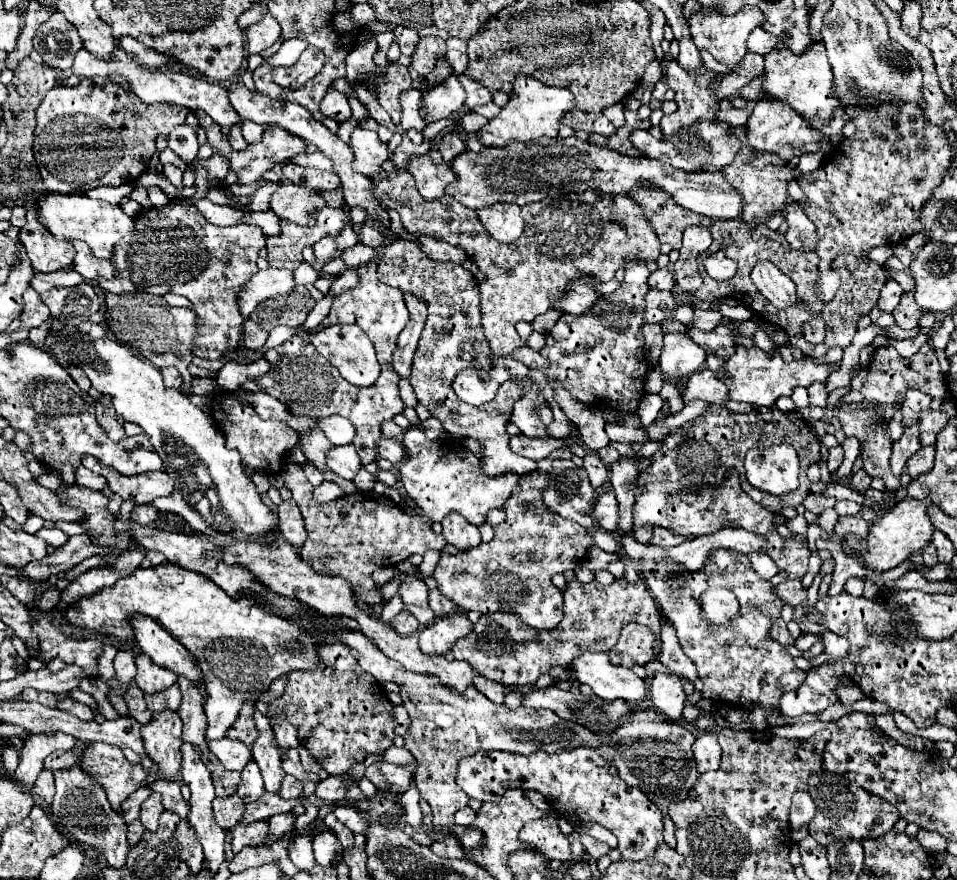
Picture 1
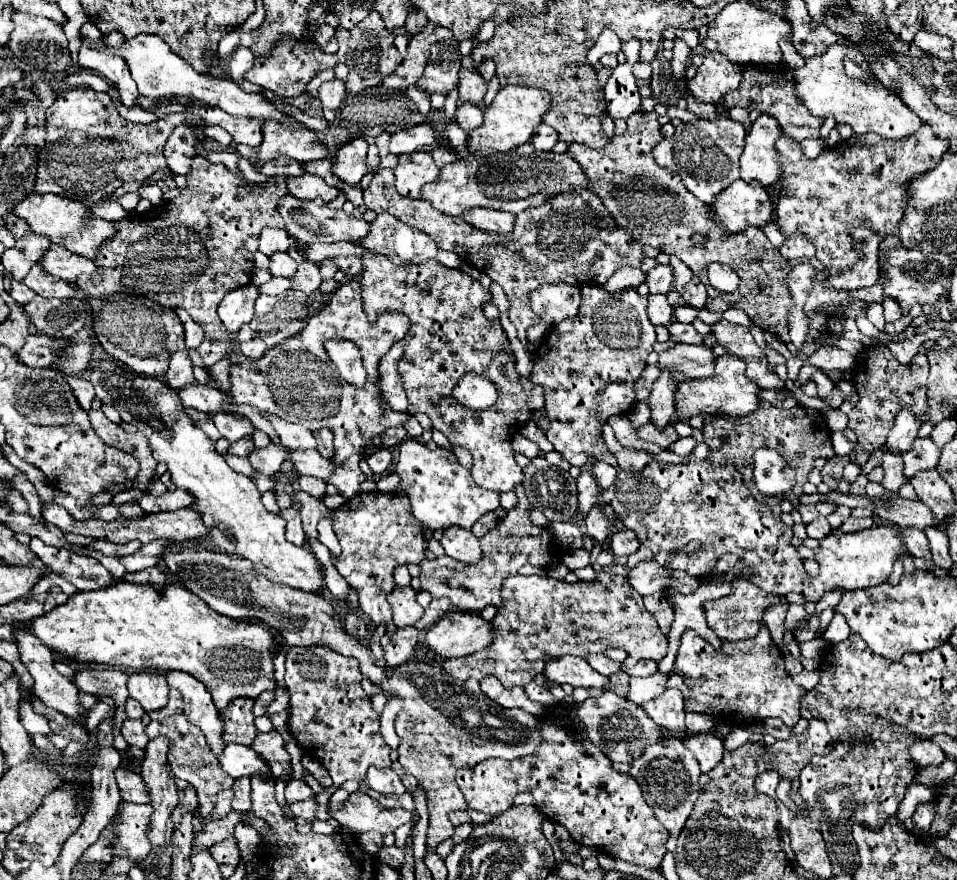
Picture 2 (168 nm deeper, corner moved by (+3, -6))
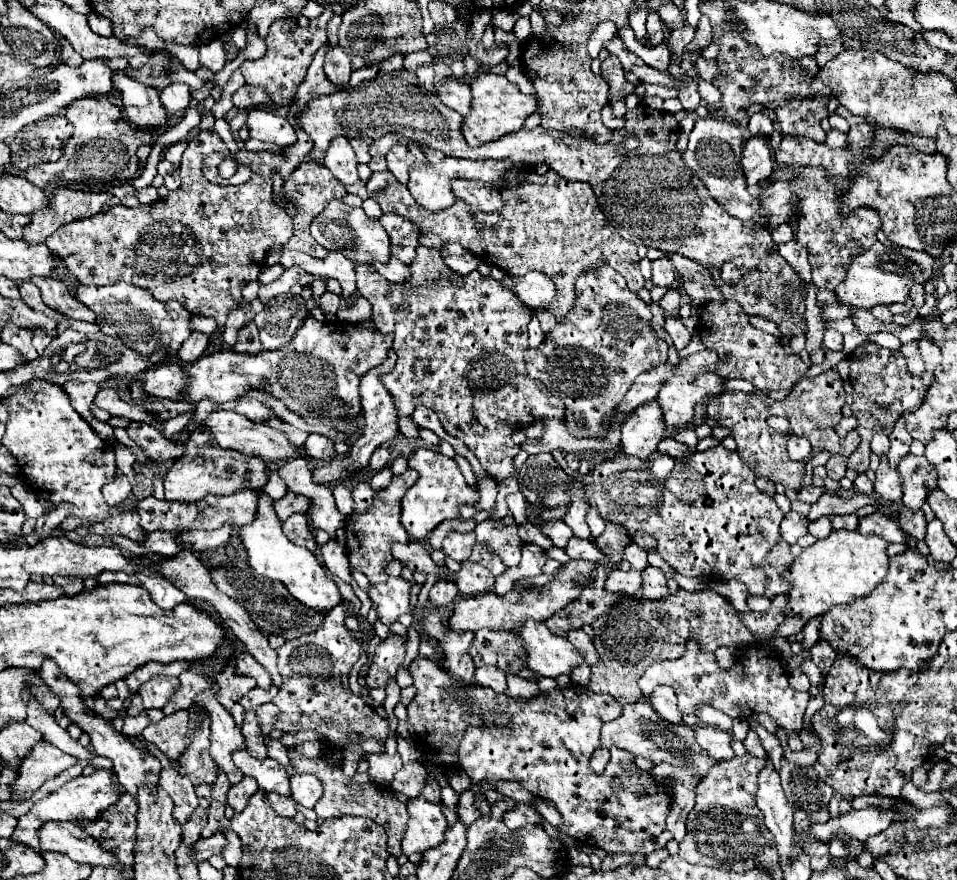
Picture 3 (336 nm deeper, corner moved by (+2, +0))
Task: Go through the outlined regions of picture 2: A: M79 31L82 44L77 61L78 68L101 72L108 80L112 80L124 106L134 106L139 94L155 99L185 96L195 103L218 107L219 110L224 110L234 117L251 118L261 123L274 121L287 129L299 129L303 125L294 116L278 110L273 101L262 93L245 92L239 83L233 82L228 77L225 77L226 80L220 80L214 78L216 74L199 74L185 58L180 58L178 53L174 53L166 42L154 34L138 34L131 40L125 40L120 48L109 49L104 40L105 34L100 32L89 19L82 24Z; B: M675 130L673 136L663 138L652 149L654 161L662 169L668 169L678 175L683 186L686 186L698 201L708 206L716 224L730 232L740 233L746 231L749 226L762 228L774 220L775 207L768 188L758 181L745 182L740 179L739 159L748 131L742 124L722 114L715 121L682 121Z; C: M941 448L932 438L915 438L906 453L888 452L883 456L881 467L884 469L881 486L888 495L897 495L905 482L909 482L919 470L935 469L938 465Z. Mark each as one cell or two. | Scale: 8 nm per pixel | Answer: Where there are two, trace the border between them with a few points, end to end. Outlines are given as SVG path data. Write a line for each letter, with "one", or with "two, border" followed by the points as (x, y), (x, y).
A: two, border (111, 49), (112, 52), (125, 60), (131, 78), (139, 93)
B: two, border (739, 179), (732, 181), (724, 187), (707, 205)
C: two, border (902, 453), (903, 472), (909, 478)

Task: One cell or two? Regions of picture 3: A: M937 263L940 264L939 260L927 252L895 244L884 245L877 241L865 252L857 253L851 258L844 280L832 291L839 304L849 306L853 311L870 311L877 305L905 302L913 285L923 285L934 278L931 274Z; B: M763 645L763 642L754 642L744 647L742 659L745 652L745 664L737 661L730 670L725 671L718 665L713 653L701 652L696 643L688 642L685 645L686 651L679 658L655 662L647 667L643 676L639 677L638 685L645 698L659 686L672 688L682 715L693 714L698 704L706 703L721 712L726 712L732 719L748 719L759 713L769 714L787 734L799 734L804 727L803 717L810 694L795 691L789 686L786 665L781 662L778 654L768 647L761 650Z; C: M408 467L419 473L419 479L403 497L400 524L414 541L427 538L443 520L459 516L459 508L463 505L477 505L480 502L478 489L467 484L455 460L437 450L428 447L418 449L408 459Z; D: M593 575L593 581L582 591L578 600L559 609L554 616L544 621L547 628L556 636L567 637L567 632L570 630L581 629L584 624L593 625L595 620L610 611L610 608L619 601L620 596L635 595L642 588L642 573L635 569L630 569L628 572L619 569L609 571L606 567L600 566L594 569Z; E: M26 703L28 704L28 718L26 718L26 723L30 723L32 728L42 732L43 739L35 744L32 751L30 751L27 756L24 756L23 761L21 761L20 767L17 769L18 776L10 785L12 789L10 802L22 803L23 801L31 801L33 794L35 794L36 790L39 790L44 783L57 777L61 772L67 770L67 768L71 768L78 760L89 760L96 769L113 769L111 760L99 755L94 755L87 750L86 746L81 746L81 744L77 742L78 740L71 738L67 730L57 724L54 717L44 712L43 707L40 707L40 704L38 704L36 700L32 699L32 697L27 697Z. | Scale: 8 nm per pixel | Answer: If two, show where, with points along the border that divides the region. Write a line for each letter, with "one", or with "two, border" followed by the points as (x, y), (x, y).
A: one
B: one
C: one
D: two, border (609, 571), (606, 575), (604, 587), (619, 596)
E: two, border (43, 739), (50, 741), (78, 759)

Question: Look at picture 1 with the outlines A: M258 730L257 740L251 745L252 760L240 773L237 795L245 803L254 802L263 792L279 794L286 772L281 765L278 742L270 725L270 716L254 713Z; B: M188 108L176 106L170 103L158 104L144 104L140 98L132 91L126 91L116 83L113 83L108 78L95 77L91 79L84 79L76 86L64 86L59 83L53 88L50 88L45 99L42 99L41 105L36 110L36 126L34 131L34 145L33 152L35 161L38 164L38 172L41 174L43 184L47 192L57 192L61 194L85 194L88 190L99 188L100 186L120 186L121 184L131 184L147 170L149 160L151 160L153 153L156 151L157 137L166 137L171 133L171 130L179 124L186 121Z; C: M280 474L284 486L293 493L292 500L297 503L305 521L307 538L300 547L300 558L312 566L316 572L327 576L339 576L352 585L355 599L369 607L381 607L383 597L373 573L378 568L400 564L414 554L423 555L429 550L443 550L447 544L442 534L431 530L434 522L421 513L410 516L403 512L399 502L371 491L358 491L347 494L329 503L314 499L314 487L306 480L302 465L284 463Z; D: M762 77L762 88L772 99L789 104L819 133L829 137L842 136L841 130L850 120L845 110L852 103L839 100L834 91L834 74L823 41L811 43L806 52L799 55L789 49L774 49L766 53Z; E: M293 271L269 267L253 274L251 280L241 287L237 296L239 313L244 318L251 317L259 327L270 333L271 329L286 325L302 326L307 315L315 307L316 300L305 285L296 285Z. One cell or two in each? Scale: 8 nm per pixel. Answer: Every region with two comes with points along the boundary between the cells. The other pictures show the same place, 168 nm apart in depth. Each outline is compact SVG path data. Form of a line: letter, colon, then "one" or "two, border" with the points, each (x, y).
A: two, border (252, 759), (258, 767), (266, 791)
B: one
C: one
D: one
E: two, border (296, 285), (283, 294), (277, 294), (265, 299), (250, 316)

